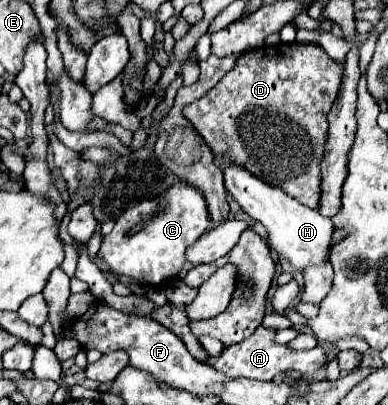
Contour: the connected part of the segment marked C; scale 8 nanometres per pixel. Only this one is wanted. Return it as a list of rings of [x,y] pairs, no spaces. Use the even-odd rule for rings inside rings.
[[[178,183],[156,199],[140,201],[124,211],[114,229],[104,237],[100,257],[116,271],[146,285],[160,285],[172,279],[184,267],[184,251],[210,225],[206,201],[200,189]]]

